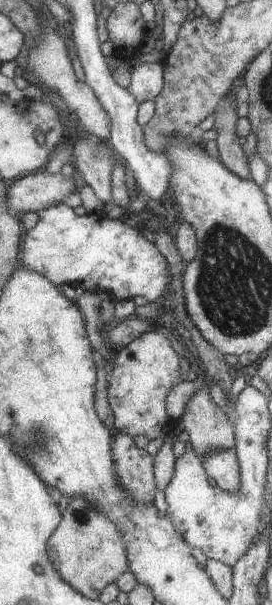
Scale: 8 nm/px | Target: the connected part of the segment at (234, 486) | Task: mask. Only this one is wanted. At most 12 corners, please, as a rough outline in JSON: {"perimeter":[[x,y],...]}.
{"perimeter":[[233,449],[201,458],[208,476],[227,493],[240,490]]}

